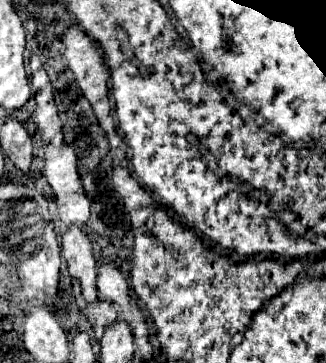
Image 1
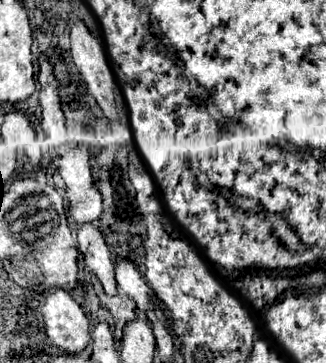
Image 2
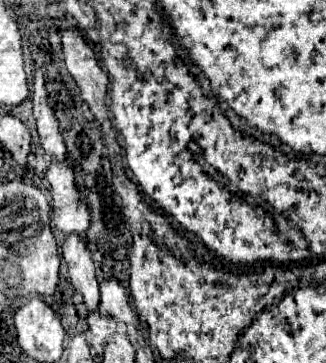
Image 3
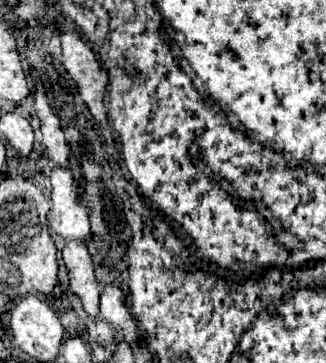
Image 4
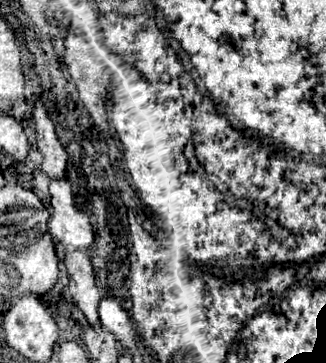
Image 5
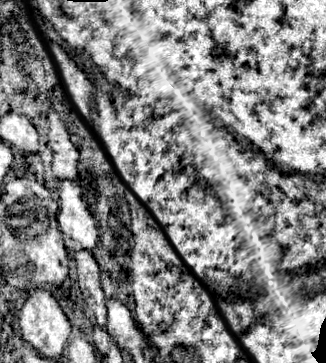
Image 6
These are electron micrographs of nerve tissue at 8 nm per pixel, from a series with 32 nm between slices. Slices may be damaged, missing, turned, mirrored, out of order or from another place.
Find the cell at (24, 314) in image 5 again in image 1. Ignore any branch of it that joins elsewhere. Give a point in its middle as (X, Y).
(46, 341)

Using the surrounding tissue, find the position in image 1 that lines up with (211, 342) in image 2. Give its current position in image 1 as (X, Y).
(191, 351)

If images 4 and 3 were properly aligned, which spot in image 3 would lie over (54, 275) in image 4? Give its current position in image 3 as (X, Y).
(55, 274)

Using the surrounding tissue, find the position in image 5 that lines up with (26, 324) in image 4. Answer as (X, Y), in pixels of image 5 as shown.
(22, 326)

